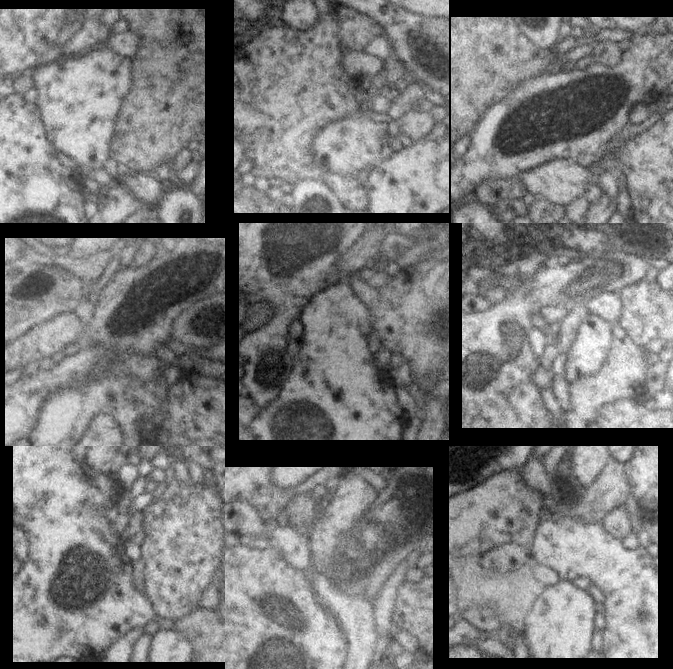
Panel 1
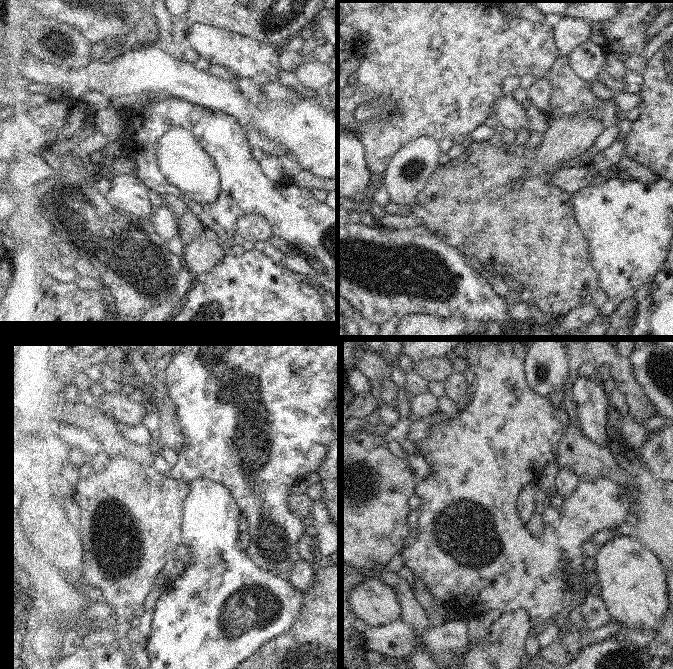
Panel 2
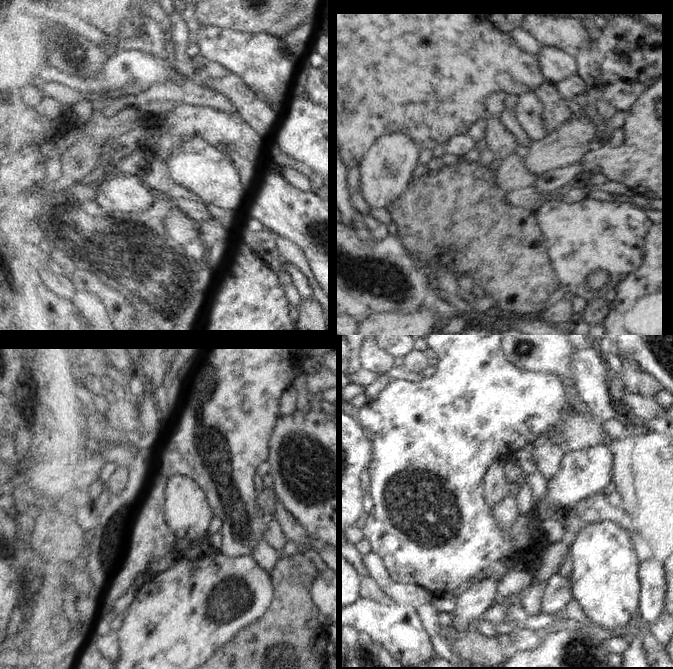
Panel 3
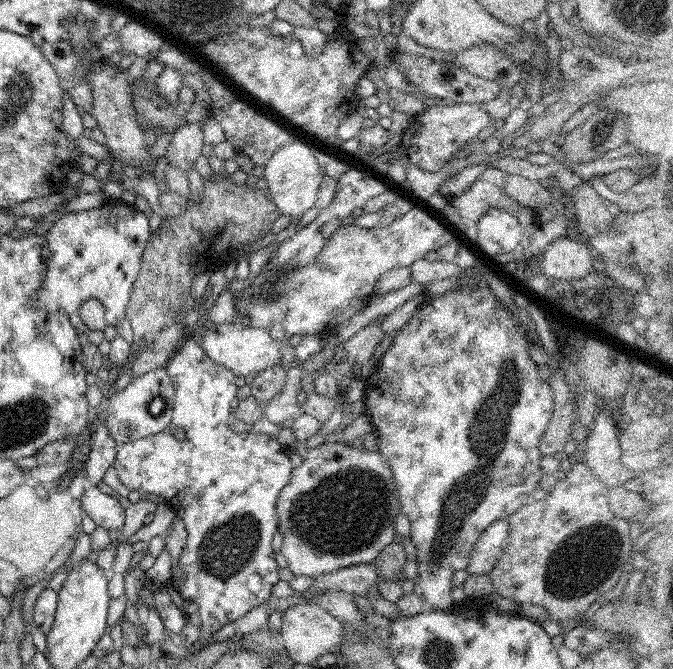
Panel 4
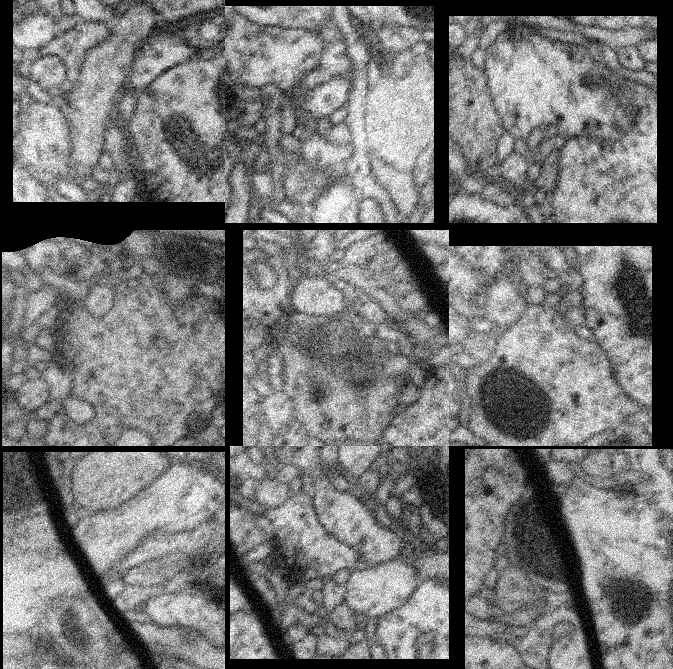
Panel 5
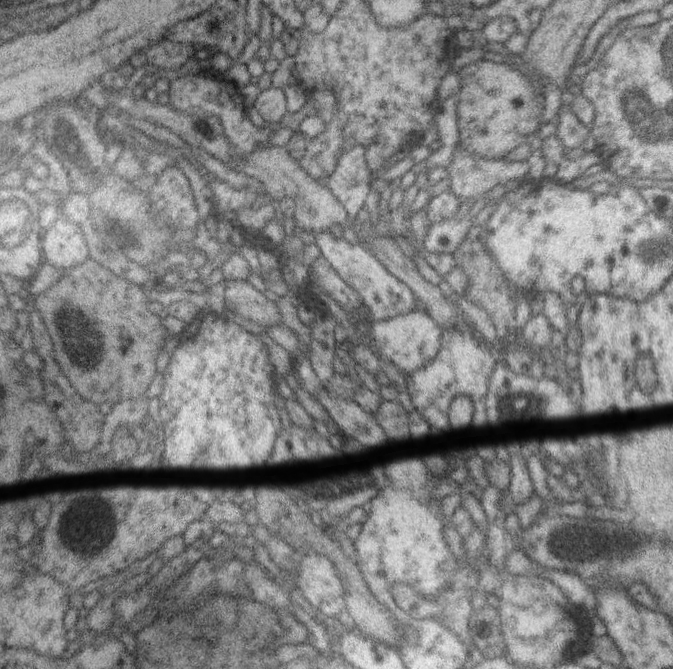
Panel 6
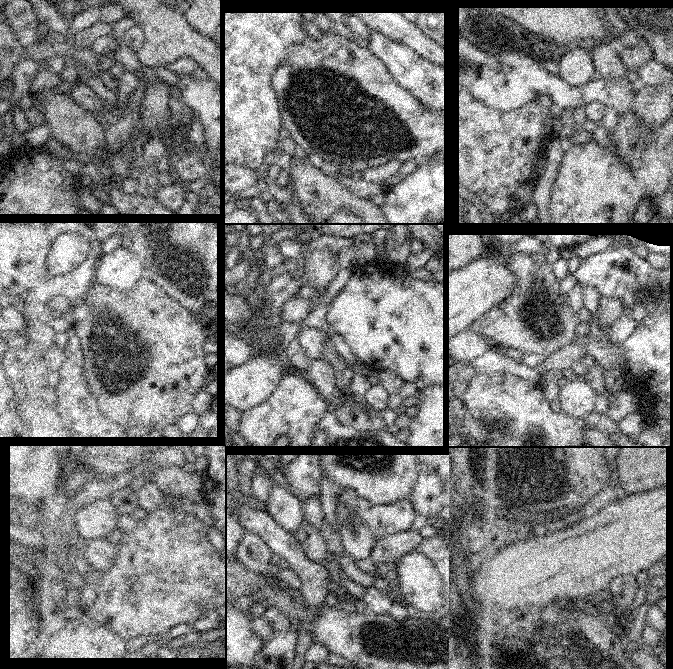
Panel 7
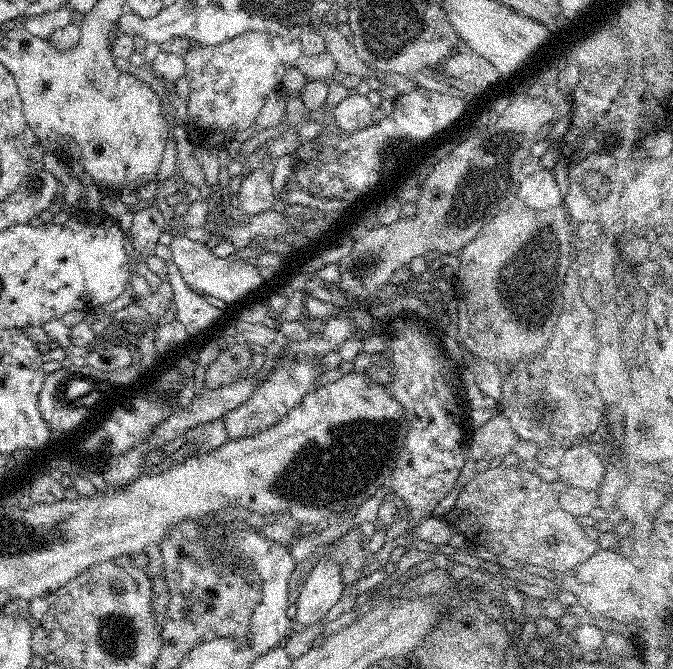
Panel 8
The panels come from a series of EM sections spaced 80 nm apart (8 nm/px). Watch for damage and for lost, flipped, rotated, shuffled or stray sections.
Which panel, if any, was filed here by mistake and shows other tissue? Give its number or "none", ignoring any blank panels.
none

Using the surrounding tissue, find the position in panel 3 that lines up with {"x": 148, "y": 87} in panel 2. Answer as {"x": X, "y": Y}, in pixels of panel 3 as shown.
{"x": 150, "y": 83}

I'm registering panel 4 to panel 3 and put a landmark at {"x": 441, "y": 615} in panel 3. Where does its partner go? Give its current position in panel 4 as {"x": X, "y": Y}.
{"x": 201, "y": 641}

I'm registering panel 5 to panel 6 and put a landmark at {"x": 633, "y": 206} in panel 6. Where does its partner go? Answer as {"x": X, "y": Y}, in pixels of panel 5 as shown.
{"x": 598, "y": 58}

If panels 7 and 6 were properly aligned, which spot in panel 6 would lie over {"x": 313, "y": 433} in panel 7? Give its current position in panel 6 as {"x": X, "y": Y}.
{"x": 487, "y": 394}

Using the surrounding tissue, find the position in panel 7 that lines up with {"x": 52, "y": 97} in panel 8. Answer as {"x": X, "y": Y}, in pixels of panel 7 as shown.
{"x": 663, "y": 159}

